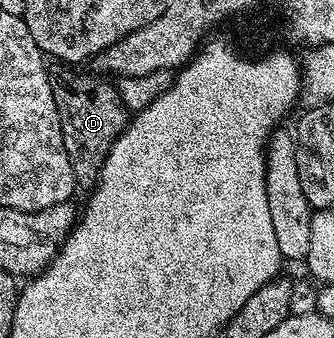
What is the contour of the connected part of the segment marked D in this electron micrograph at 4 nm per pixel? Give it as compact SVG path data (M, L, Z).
M54 65L49 68L52 98L60 113L60 133L64 133L64 149L68 149L68 161L72 161L74 182L79 188L93 188L98 174L120 134L128 122L128 110L122 103L117 86L109 78L97 74L77 75L70 65Z

